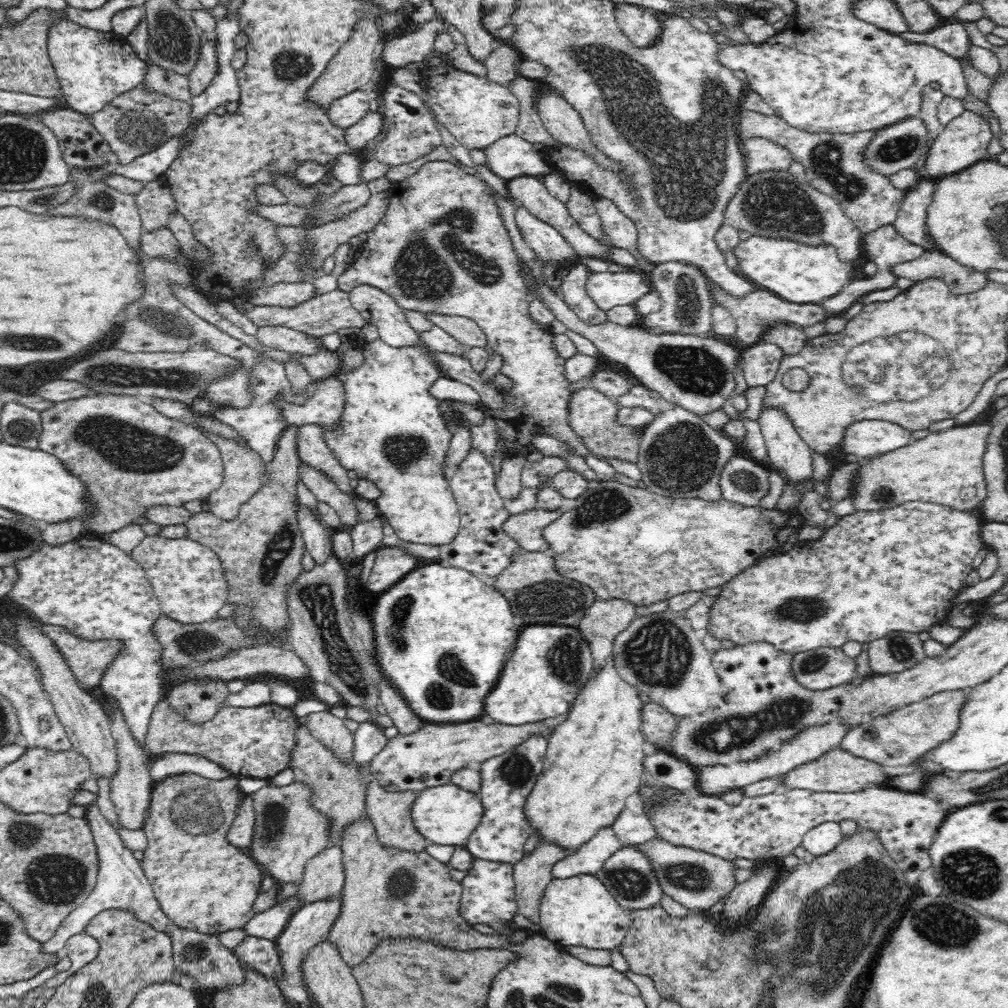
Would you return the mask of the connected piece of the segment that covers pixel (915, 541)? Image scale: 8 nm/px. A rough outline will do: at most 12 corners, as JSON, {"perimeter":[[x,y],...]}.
{"perimeter":[[971,510],[856,511],[720,587],[706,630],[798,654],[942,624]]}

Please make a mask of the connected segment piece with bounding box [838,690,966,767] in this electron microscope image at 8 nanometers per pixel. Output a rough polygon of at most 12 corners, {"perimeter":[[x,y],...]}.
{"perimeter":[[966,691],[849,728],[838,748],[914,765],[958,730]]}

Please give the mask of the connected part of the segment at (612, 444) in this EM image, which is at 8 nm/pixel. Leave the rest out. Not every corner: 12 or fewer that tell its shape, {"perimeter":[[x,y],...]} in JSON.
{"perimeter":[[586,385],[568,423],[595,456],[636,463],[642,431],[619,426],[614,398]]}

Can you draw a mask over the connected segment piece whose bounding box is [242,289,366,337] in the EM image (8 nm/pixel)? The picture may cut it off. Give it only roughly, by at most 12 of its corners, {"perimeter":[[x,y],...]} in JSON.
{"perimeter":[[334,290],[293,308],[252,306],[259,329],[285,327],[315,337],[366,322],[349,294]]}

